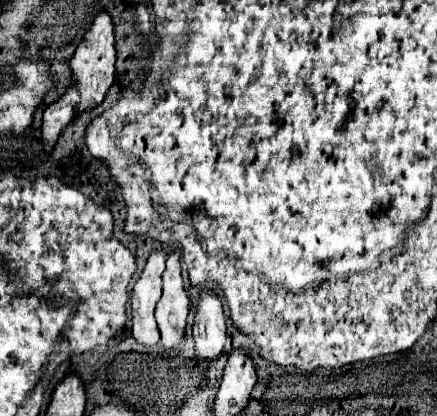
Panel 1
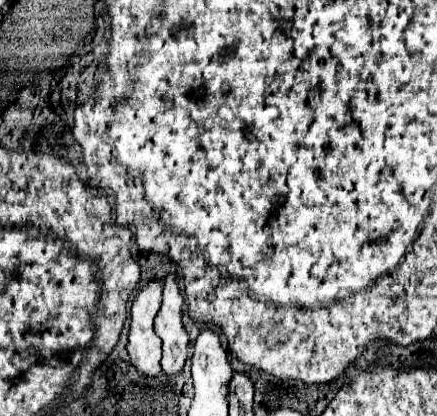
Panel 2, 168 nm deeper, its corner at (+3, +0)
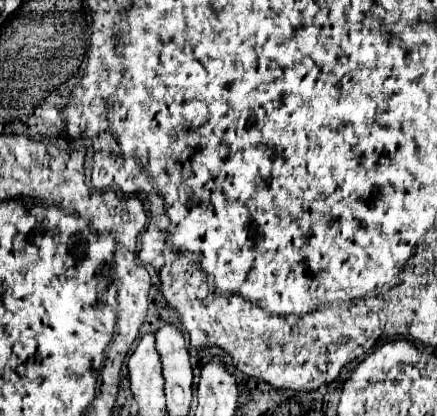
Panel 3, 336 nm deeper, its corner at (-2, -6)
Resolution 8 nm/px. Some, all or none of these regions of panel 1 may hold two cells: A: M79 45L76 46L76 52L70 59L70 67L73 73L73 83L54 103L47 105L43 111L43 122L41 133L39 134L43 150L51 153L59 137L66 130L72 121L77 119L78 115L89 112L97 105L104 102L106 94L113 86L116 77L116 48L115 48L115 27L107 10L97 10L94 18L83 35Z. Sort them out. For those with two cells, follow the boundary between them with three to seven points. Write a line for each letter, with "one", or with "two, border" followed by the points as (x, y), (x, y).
A: one

